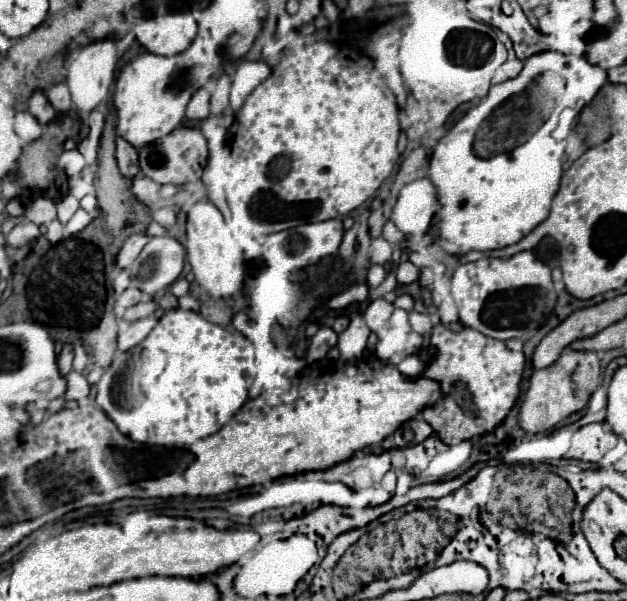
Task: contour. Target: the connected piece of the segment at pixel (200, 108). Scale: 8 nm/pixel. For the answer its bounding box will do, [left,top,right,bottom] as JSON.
[186,88,210,120]

